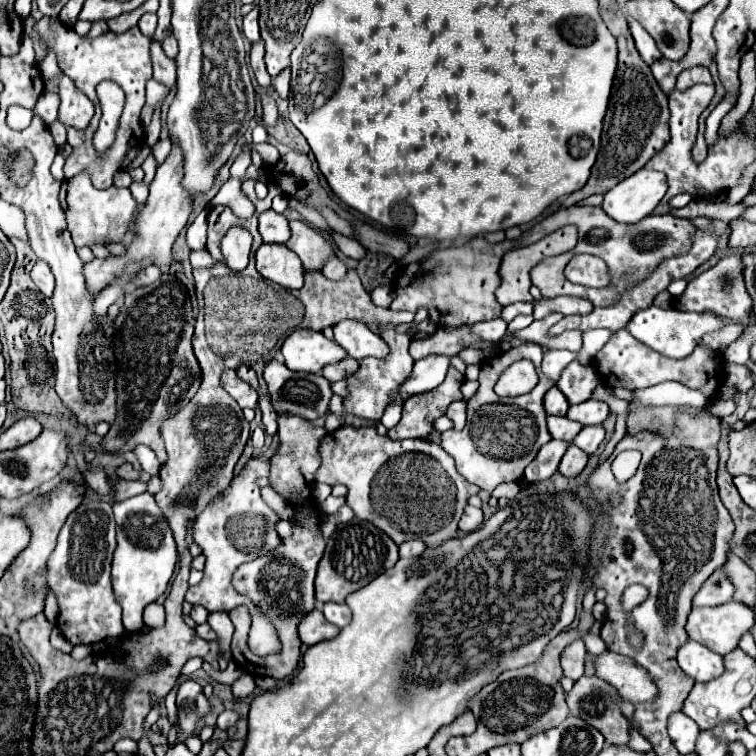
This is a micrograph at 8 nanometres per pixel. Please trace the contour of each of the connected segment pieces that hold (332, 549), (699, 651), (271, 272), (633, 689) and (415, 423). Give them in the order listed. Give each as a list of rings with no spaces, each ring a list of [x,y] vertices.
[[[353,517],[349,523],[341,523],[335,533],[327,541],[325,555],[317,569],[315,579],[315,595],[319,603],[345,603],[345,597],[367,583],[371,583],[377,575],[391,569],[397,563],[397,545],[389,535],[385,535],[381,529],[373,527],[373,523],[365,523],[357,517]]]
[[[687,641],[677,653],[679,667],[695,681],[711,681],[723,675],[725,665],[719,653],[713,653],[697,641]]]
[[[263,243],[257,249],[257,271],[267,279],[285,289],[303,287],[303,263],[301,259],[287,249],[285,245],[267,245]]]
[[[603,651],[601,655],[589,655],[595,667],[595,675],[613,685],[619,695],[631,703],[645,703],[657,697],[657,687],[649,679],[647,671],[639,667],[631,657]]]
[[[449,367],[445,381],[435,387],[433,391],[427,391],[425,395],[415,395],[413,399],[407,399],[403,405],[401,421],[389,429],[391,439],[425,439],[433,431],[433,421],[441,415],[445,415],[449,403],[463,399],[461,395],[461,383],[463,375]]]

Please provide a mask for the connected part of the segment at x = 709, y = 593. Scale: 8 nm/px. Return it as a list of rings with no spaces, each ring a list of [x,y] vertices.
[[[717,569],[693,597],[693,607],[723,605],[731,601],[731,597],[733,597],[733,585],[729,585],[729,579],[725,579],[725,571]]]

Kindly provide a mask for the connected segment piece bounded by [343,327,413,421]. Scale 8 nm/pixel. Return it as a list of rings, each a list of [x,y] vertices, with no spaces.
[[[385,327],[381,331],[381,337],[389,343],[389,355],[385,359],[375,359],[375,357],[363,359],[359,371],[347,379],[351,395],[343,401],[347,413],[363,417],[363,419],[373,419],[373,421],[381,419],[381,415],[383,415],[383,411],[387,407],[389,395],[397,387],[401,387],[401,383],[409,377],[409,371],[413,369],[413,359],[409,355],[411,339],[405,333],[397,333],[395,327]]]

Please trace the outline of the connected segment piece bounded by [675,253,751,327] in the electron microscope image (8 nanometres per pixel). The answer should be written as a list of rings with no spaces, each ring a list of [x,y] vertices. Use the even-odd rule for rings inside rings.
[[[737,253],[723,257],[713,269],[691,279],[685,293],[675,301],[675,307],[681,311],[697,311],[697,313],[711,311],[723,319],[739,321],[747,327],[751,317],[751,299],[749,293],[745,291],[745,281],[741,275],[741,257]]]

